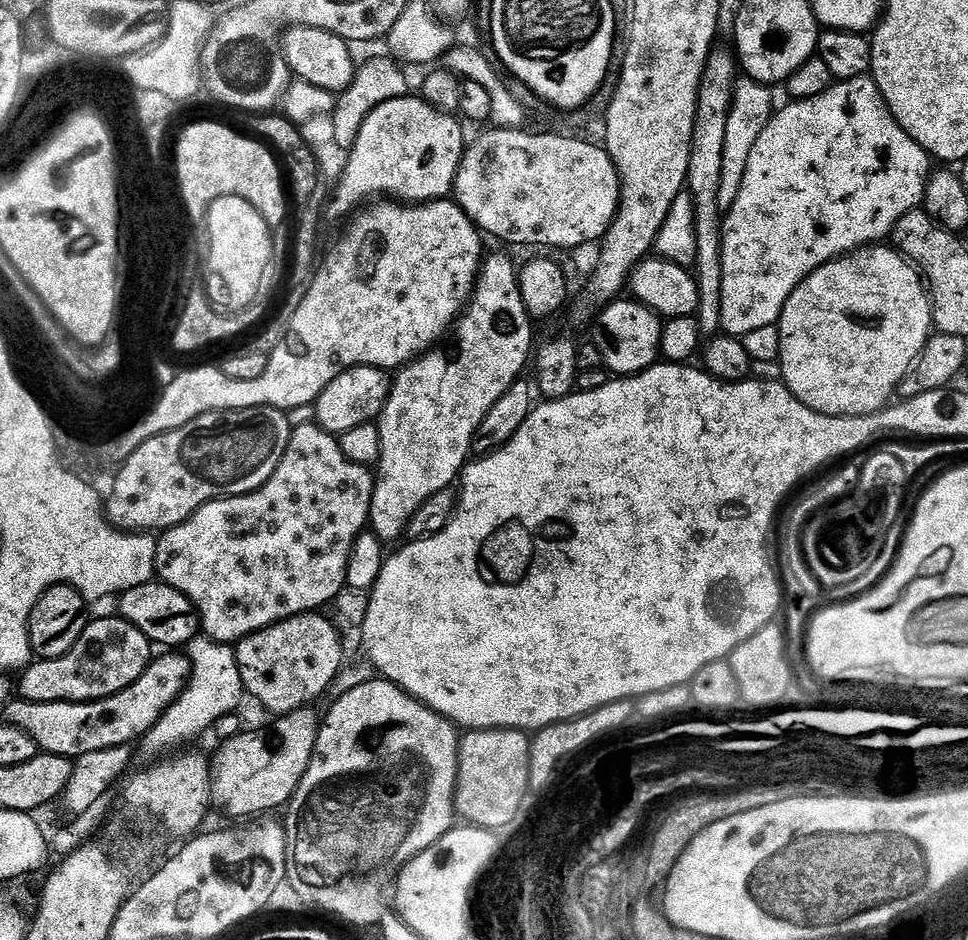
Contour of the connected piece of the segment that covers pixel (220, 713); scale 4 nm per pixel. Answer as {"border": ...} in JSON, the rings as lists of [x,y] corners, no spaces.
{"border":[[[200,634],[187,645],[186,655],[192,664],[192,673],[184,691],[163,713],[159,722],[141,737],[138,747],[149,760],[179,751],[178,748],[190,743],[220,718],[232,713],[246,698],[233,645]]]}

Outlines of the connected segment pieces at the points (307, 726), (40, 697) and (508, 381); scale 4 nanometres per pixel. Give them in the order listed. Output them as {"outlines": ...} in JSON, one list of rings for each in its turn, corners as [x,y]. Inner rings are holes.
{"outlines":[[[[307,706],[285,716],[273,719],[272,725],[265,732],[244,732],[241,736],[232,736],[216,752],[212,760],[212,782],[210,780],[210,800],[228,816],[236,818],[255,818],[261,814],[272,814],[275,808],[283,809],[292,799],[296,788],[302,782],[306,770],[312,761],[314,746],[318,742],[318,734],[322,723],[321,717],[316,717],[316,708]]],[[[119,615],[92,620],[64,656],[53,660],[37,659],[19,673],[19,695],[35,704],[88,704],[91,700],[110,698],[142,678],[150,663],[148,648],[150,641],[146,634]]],[[[492,256],[489,260],[487,257],[478,273],[474,295],[455,325],[456,341],[449,348],[437,346],[425,352],[395,373],[384,413],[378,421],[382,450],[378,465],[380,473],[377,471],[374,476],[376,489],[370,517],[371,531],[381,542],[403,537],[416,511],[431,496],[457,483],[462,469],[469,463],[475,432],[482,426],[491,407],[521,379],[520,371],[527,366],[528,355],[533,355],[532,327],[534,321],[522,302],[517,265],[512,265],[508,256]]]]}

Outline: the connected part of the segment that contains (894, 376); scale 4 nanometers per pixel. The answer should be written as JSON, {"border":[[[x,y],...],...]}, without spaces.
{"border":[[[865,246],[855,252],[848,253],[823,264],[814,274],[810,274],[797,286],[794,294],[784,303],[784,309],[780,315],[779,329],[781,336],[780,356],[778,367],[779,375],[783,384],[792,391],[801,402],[810,410],[827,416],[869,416],[871,412],[878,412],[882,408],[889,407],[890,401],[897,395],[900,383],[904,376],[916,363],[922,354],[928,337],[933,335],[934,325],[932,323],[932,302],[928,299],[925,281],[921,273],[905,257],[896,251],[895,247],[880,248],[884,246]]]}

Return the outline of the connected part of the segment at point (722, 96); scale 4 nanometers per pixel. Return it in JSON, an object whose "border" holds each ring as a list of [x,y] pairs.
{"border":[[[720,46],[711,50],[707,64],[703,68],[702,78],[699,80],[687,183],[695,210],[696,262],[694,270],[699,292],[696,317],[699,322],[701,339],[704,340],[713,339],[721,331],[722,209],[720,207],[720,186],[722,152],[725,149],[726,127],[737,79],[738,62],[735,53],[731,49],[724,50]]]}

